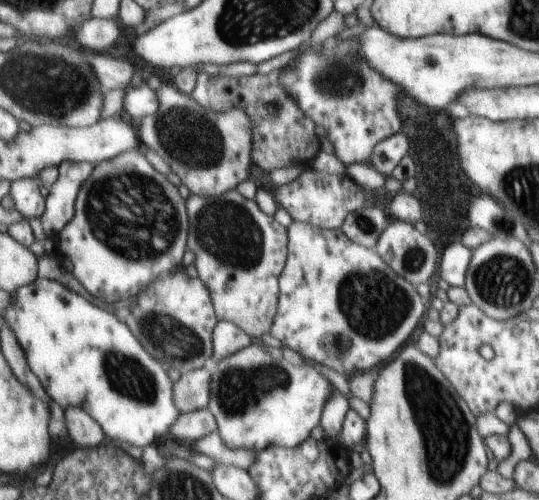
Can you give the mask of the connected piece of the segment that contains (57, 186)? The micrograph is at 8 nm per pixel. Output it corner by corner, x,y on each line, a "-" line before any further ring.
65,162
60,166
57,182
49,189
46,198
46,213
40,222
43,231
54,239
67,228
76,213
75,202
86,180
94,173
94,164
89,162

